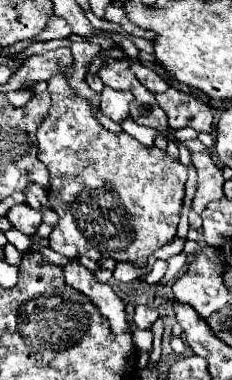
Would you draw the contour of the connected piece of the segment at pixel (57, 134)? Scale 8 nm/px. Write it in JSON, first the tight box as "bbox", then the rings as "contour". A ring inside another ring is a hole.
{"bbox":[36,78,188,266],"contour":[[[50,78],[48,92],[52,96],[52,106],[46,120],[38,126],[36,138],[38,158],[50,170],[52,208],[60,216],[58,226],[48,238],[50,248],[66,258],[88,256],[94,262],[102,258],[114,258],[118,262],[146,266],[148,256],[176,236],[188,180],[186,168],[166,152],[142,146],[136,138],[130,138],[125,132],[114,133],[105,129],[92,116],[90,104],[72,92],[66,78]]]}

